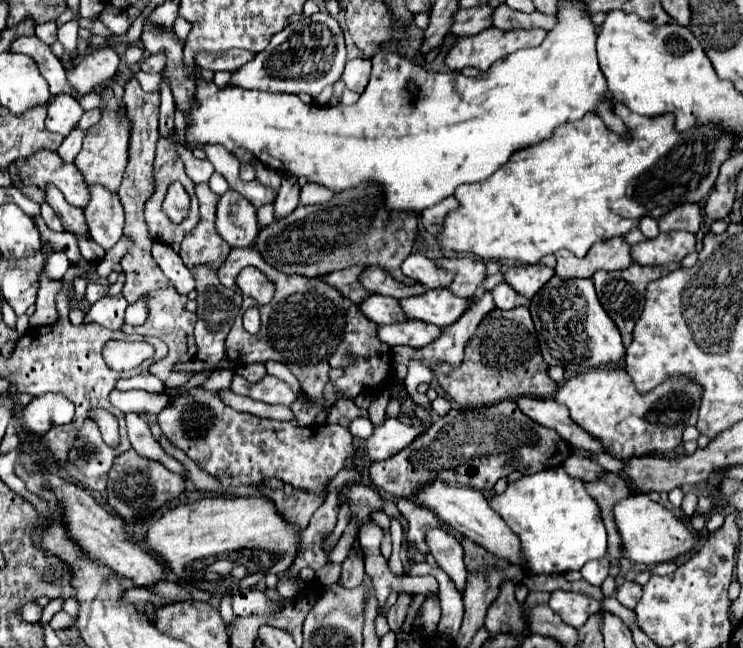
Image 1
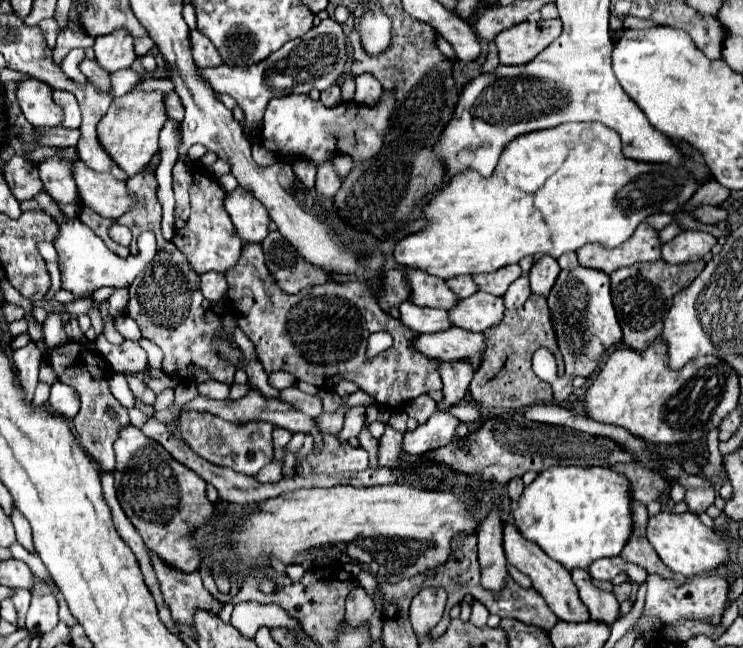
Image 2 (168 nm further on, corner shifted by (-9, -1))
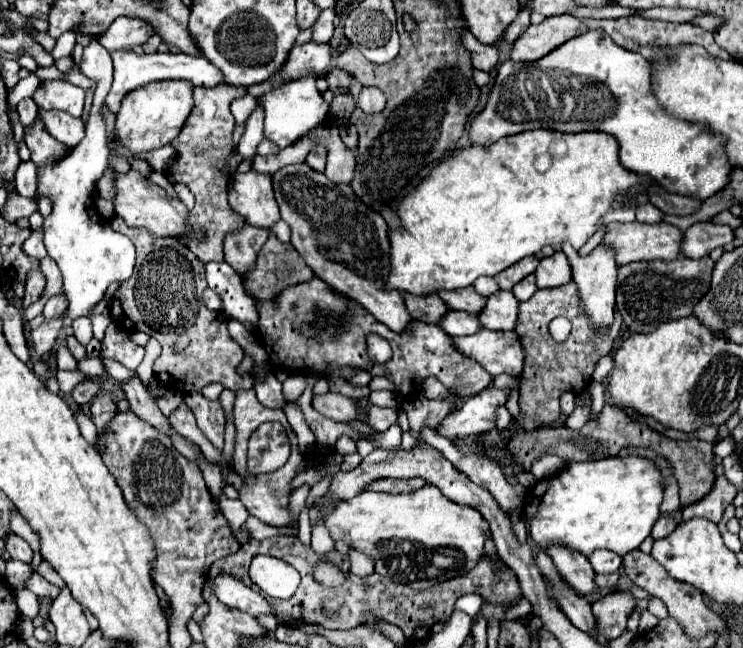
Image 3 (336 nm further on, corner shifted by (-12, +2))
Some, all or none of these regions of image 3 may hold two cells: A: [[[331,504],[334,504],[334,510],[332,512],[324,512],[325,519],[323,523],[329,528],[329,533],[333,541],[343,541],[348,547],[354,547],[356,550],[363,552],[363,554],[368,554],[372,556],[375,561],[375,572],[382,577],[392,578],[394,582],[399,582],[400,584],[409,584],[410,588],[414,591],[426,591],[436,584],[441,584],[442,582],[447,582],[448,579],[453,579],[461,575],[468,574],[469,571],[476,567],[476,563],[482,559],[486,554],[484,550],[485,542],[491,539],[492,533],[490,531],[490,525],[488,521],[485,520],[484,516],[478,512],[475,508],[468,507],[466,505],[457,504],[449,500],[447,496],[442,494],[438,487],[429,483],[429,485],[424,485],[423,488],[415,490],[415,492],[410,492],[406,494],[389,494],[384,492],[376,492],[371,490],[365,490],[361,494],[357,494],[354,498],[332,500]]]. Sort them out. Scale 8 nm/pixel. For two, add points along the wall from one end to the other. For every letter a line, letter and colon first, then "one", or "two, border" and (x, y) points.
A: one

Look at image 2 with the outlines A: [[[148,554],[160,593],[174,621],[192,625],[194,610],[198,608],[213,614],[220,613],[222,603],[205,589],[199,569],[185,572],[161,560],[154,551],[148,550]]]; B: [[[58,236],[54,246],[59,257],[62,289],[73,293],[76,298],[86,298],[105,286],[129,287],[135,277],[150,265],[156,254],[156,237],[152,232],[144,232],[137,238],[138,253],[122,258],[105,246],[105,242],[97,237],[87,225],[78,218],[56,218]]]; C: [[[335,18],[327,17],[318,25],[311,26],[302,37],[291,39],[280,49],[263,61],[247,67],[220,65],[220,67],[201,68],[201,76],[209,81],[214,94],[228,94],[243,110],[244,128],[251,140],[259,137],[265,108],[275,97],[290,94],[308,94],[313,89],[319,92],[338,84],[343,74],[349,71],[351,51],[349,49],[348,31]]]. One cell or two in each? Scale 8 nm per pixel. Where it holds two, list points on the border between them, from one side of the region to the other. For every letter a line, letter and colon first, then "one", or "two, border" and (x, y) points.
A: one
B: one
C: one

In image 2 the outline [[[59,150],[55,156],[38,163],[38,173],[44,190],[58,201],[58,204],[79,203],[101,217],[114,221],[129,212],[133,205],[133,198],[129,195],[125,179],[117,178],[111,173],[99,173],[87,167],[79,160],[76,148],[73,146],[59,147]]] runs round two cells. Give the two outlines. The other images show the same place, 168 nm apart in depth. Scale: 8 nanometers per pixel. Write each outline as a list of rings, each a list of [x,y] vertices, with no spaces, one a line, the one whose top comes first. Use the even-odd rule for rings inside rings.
[[[66,146],[59,147],[59,150],[55,156],[38,163],[42,185],[58,204],[78,204],[77,186],[72,177],[72,164],[78,159],[76,148]]]
[[[79,158],[72,164],[72,177],[77,186],[79,204],[117,221],[132,208],[126,180],[111,173],[99,173],[87,167]]]

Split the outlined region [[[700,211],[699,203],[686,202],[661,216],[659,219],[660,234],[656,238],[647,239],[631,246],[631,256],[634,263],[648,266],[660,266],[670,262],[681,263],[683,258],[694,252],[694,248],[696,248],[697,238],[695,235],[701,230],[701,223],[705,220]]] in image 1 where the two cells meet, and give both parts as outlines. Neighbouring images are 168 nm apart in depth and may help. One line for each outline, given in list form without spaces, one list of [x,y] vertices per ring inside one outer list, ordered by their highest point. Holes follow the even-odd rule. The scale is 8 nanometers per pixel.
[[[686,202],[680,207],[673,208],[659,219],[660,233],[676,230],[693,232],[694,235],[701,230],[701,223],[705,220],[701,216],[701,208],[697,202]]]
[[[684,230],[660,233],[656,238],[631,246],[631,256],[634,263],[648,266],[681,263],[685,256],[694,252],[696,239],[693,232]]]

